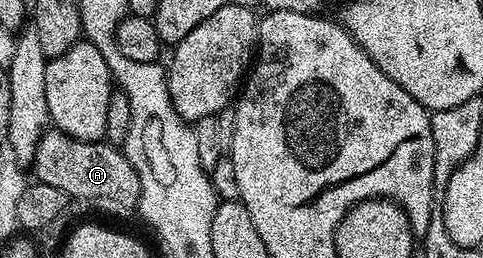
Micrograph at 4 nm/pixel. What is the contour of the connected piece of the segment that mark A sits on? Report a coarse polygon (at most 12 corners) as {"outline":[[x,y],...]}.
{"outline":[[46,131],[36,179],[113,216],[141,203],[120,147]]}

